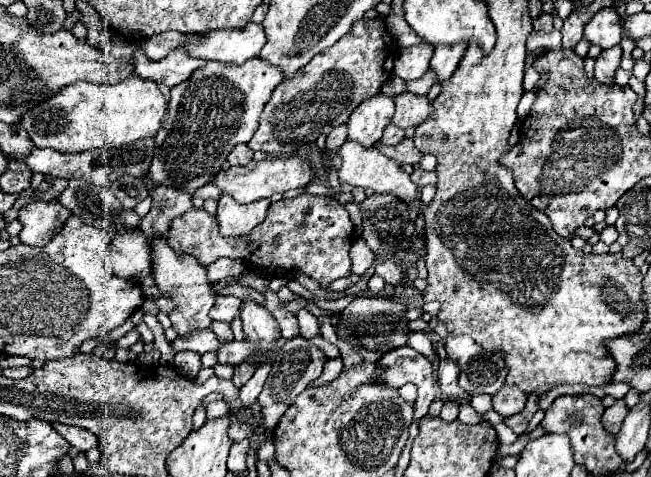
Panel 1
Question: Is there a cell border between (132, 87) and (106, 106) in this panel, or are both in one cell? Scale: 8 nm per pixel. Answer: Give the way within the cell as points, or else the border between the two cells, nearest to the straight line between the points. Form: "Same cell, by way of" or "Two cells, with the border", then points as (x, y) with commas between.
Same cell, by way of (117, 104)

